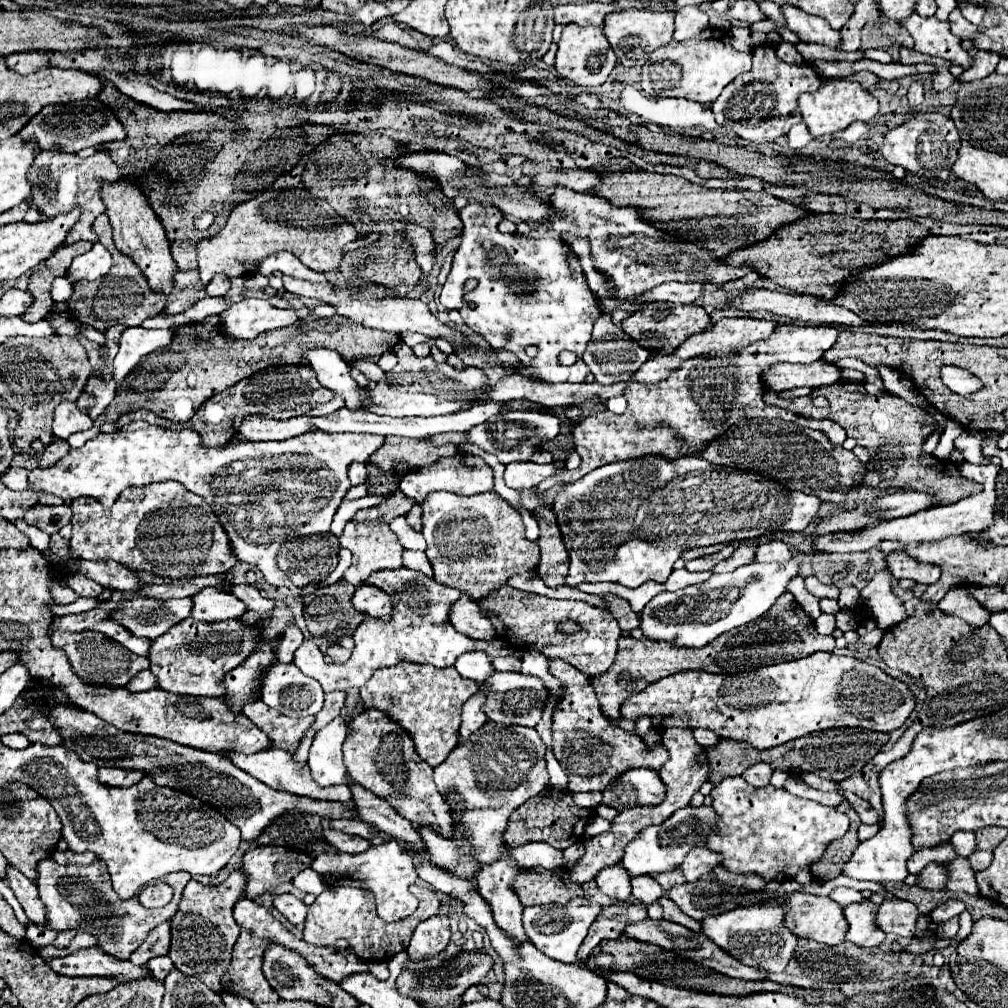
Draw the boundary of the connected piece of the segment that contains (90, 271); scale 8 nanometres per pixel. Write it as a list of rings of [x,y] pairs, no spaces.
[[[93,244],[93,248],[81,256],[77,256],[71,262],[71,268],[67,270],[67,278],[71,282],[77,280],[97,280],[105,276],[111,268],[111,254],[103,244]]]

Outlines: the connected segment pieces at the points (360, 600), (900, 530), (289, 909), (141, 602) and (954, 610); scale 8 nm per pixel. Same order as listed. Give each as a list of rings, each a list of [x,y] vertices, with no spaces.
[[[361,584],[357,586],[353,598],[353,606],[373,618],[385,618],[391,614],[391,596],[385,590],[377,590],[377,586]]]
[[[961,464],[961,474],[967,478],[973,478],[977,482],[983,484],[983,492],[975,494],[975,496],[967,496],[965,500],[959,500],[951,506],[937,506],[937,508],[929,508],[905,518],[895,518],[895,520],[887,520],[887,522],[879,522],[875,526],[869,526],[861,532],[855,534],[847,534],[847,532],[837,532],[837,534],[829,534],[829,536],[821,536],[815,542],[817,550],[825,550],[825,552],[857,552],[857,550],[869,550],[873,548],[879,540],[899,540],[903,544],[909,542],[933,542],[933,540],[941,540],[947,536],[957,536],[957,534],[977,534],[981,530],[987,530],[987,526],[991,526],[991,522],[995,522],[995,476],[997,476],[999,466],[995,464]]]
[[[279,894],[273,900],[273,906],[291,922],[291,924],[303,924],[307,916],[307,904],[293,894]]]
[[[125,592],[125,598],[129,598],[127,604],[119,606],[113,612],[113,620],[117,620],[121,626],[125,626],[131,634],[135,636],[147,636],[151,640],[159,638],[161,634],[165,634],[171,626],[175,626],[177,622],[185,620],[191,612],[191,598],[181,598],[181,600],[167,600],[167,602],[157,602],[145,596],[139,596],[137,592]]]
[[[963,586],[951,588],[943,600],[937,604],[939,610],[947,612],[947,614],[955,614],[961,620],[965,620],[971,626],[983,626],[989,622],[989,610],[985,610],[977,598],[973,598]]]

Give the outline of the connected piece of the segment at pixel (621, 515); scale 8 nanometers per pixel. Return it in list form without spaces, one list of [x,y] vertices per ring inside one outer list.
[[[647,454],[643,458],[633,458],[633,460],[623,460],[623,462],[611,462],[611,464],[603,464],[599,468],[595,468],[593,472],[589,472],[587,476],[583,476],[577,482],[569,482],[555,498],[553,504],[553,512],[557,514],[557,522],[563,534],[563,542],[565,548],[569,552],[569,574],[565,578],[567,586],[579,586],[583,582],[617,582],[623,584],[627,588],[637,588],[641,586],[645,580],[655,580],[655,582],[665,582],[671,574],[671,566],[673,562],[681,556],[683,550],[687,548],[695,548],[695,546],[709,546],[709,544],[727,544],[733,540],[745,540],[747,530],[761,530],[761,532],[771,532],[771,530],[787,530],[787,532],[801,532],[815,516],[815,512],[819,510],[821,502],[815,496],[803,494],[803,492],[791,492],[787,490],[783,484],[769,480],[761,474],[755,472],[745,472],[745,470],[737,470],[737,468],[729,468],[729,466],[717,466],[707,462],[701,456],[679,456],[677,460],[673,458],[663,458],[663,454]]]

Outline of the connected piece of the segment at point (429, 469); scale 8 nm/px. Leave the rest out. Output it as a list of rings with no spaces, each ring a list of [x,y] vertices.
[[[457,452],[453,456],[439,458],[437,462],[425,466],[425,468],[407,472],[399,482],[399,488],[415,502],[423,502],[423,498],[427,498],[427,494],[437,492],[437,490],[445,490],[445,492],[461,494],[461,496],[475,496],[475,494],[493,490],[493,468],[489,464],[485,464],[479,456]]]

